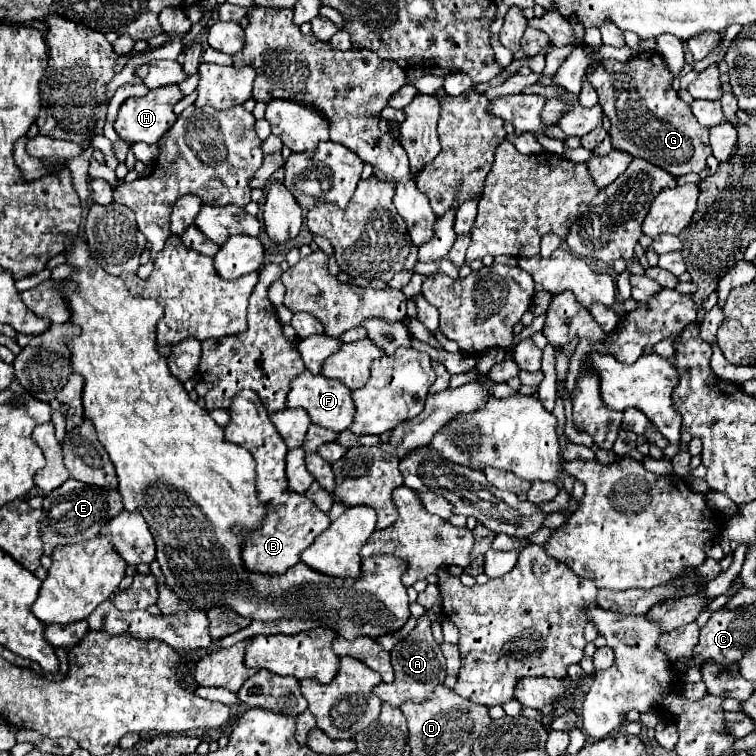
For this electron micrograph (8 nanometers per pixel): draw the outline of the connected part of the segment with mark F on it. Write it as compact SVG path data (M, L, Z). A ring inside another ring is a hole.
M307 369L293 379L291 389L289 389L289 397L287 397L287 407L305 409L315 425L327 427L327 429L337 431L337 433L345 431L353 423L353 415L355 415L355 405L353 405L353 399L351 399L351 391L341 381L321 379L321 375L313 375Z

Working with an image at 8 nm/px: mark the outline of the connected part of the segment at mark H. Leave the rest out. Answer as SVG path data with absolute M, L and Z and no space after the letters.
M177 85L173 87L157 87L157 89L151 89L145 97L131 97L127 99L121 109L119 109L119 115L117 115L117 121L115 121L115 131L117 135L127 141L127 143L147 143L147 145L153 145L157 143L167 131L169 127L173 127L175 123L175 113L173 113L173 107L177 101L183 99L183 93L179 91Z

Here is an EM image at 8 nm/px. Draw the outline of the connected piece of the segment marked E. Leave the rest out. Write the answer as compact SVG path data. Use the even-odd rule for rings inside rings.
M67 479L65 485L57 487L43 499L43 521L41 521L41 541L43 553L51 555L57 545L79 543L87 539L95 539L101 527L123 511L119 491L103 491L93 485L85 485L75 479Z

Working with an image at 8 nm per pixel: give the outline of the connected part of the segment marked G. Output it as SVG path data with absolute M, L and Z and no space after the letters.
M645 51L627 63L603 59L601 65L603 67L591 71L589 81L611 123L609 137L613 149L645 159L673 177L701 173L705 169L705 159L711 155L709 129L697 123L691 107L681 101L677 91L671 87L673 77L663 57L657 51Z

